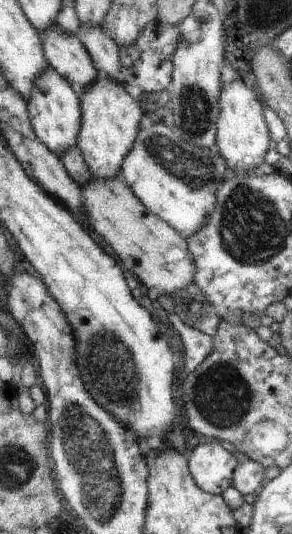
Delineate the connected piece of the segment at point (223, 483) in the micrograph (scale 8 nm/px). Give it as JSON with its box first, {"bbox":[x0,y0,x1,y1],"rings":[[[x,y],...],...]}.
{"bbox":[188,440,240,495],"rings":[[[219,440],[199,444],[189,452],[188,461],[195,481],[210,494],[222,495],[234,486],[234,472],[240,462]]]}

